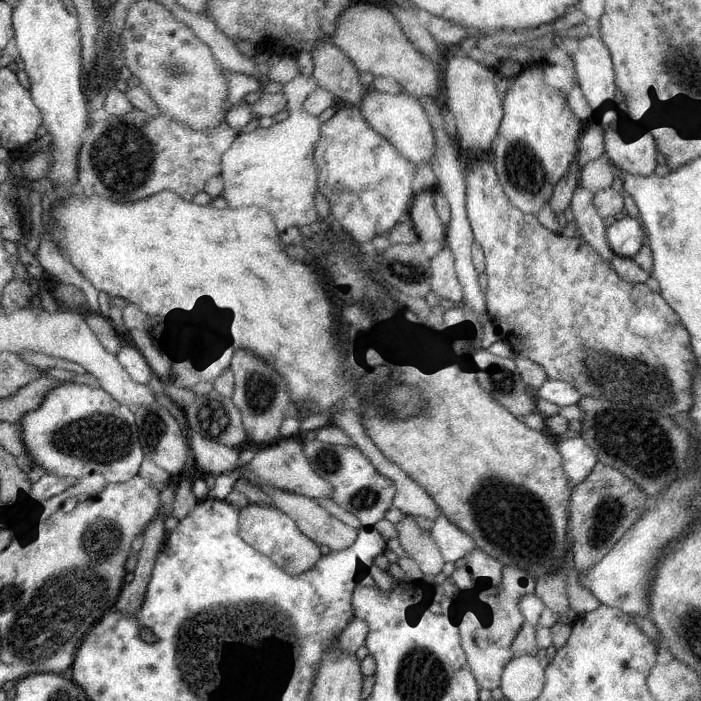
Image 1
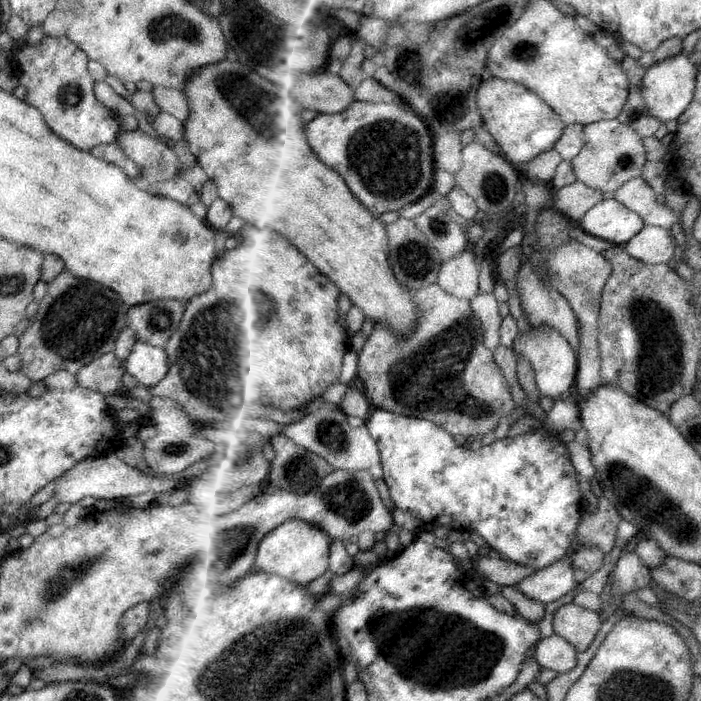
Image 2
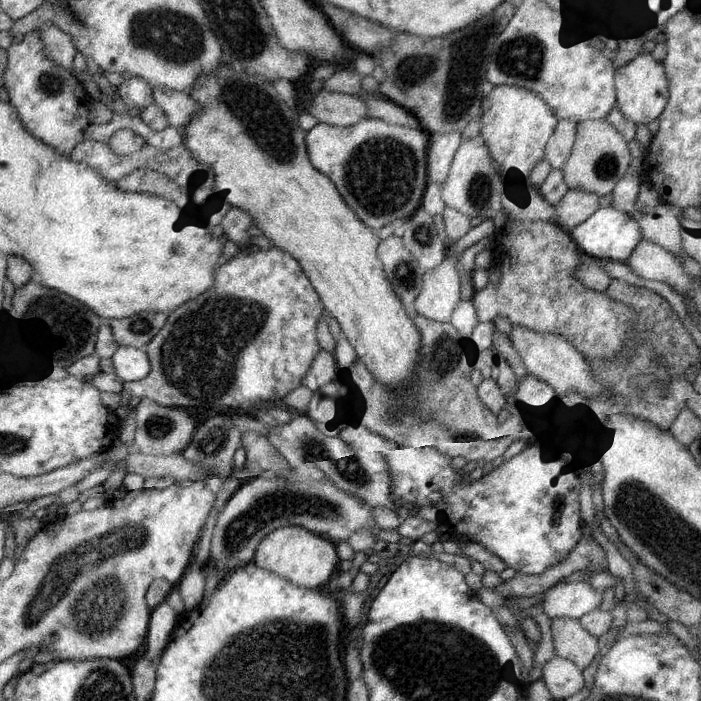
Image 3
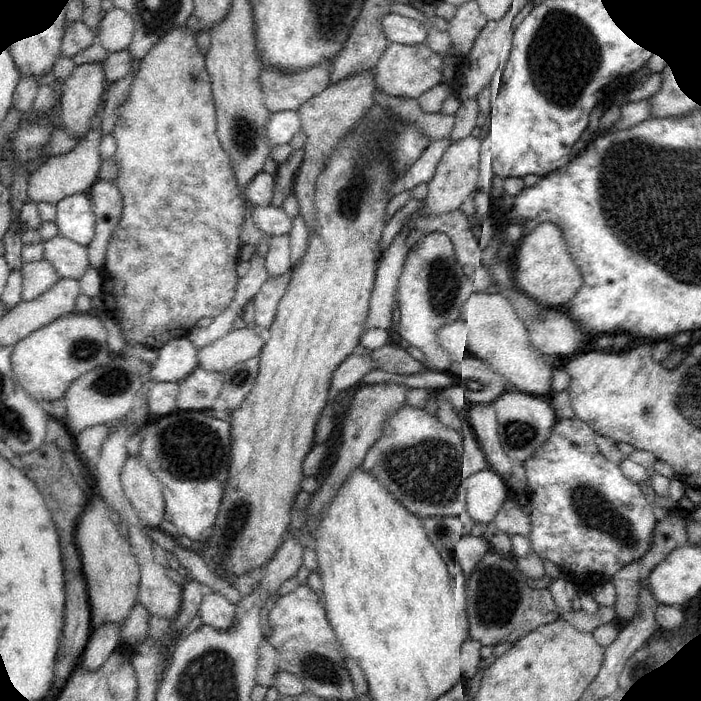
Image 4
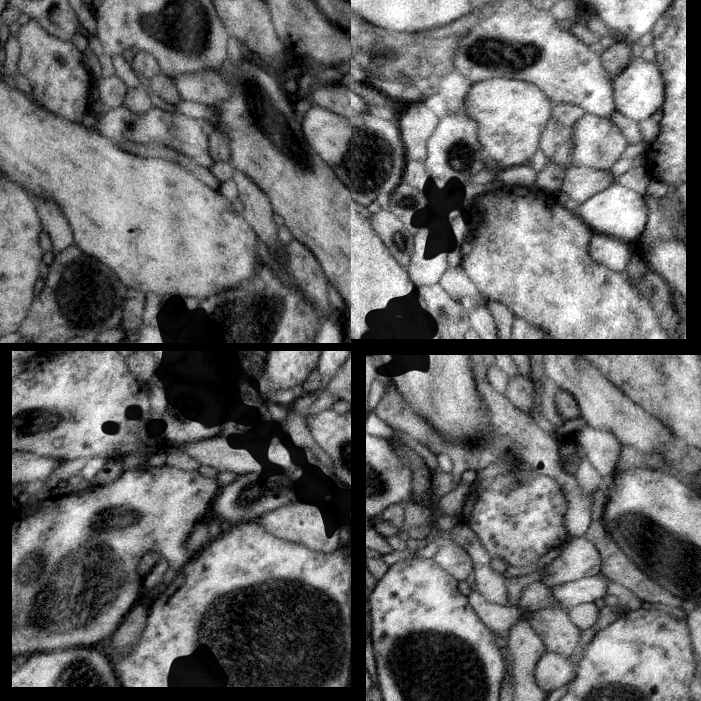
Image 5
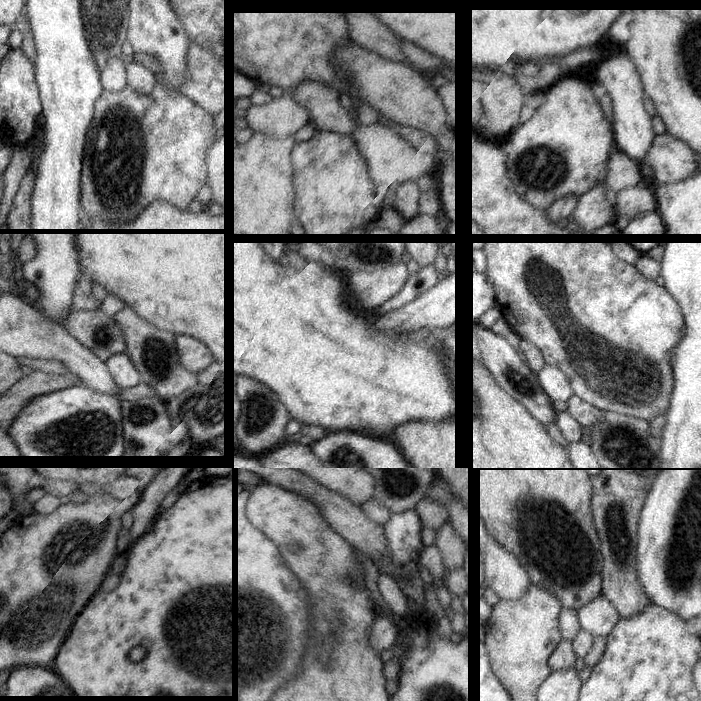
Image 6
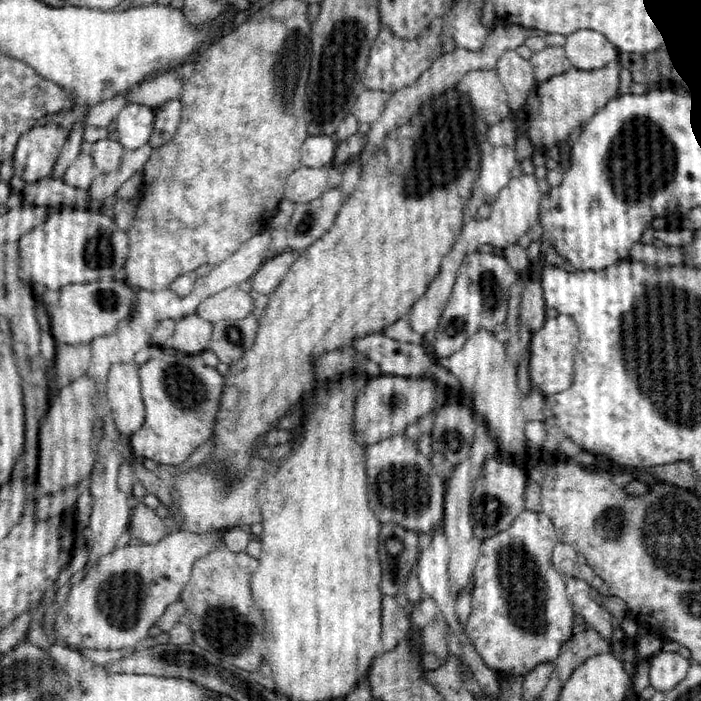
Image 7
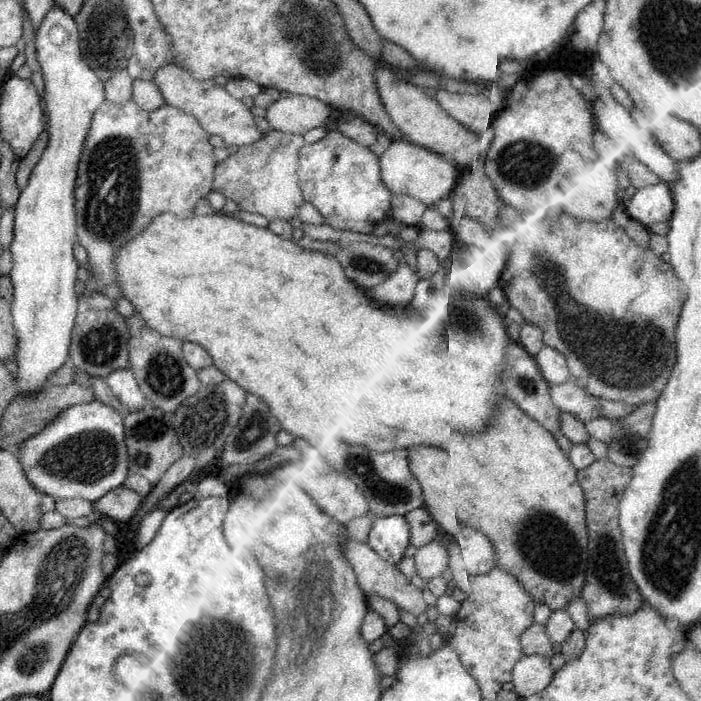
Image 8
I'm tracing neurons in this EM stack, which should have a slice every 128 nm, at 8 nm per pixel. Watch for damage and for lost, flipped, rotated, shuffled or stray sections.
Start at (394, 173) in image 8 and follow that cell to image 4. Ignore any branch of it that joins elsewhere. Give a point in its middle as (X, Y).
(143, 492)

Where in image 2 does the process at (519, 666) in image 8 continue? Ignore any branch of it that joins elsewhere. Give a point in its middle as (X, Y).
(556, 654)

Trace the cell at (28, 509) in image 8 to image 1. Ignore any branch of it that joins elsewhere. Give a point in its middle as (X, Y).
(8, 436)

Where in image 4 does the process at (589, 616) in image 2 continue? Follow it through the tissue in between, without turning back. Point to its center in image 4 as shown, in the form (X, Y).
(468, 21)

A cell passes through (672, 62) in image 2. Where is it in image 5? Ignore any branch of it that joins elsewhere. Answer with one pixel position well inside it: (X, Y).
(639, 88)

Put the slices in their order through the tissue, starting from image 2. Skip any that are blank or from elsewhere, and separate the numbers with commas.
2, 3, 5, 4, 7, 1, 6, 8

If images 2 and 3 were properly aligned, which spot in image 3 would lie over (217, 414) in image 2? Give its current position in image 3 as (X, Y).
(194, 401)

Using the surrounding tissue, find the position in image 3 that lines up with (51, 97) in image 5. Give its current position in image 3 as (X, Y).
(29, 130)

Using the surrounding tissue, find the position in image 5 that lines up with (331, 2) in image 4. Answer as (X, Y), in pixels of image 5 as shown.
(661, 555)

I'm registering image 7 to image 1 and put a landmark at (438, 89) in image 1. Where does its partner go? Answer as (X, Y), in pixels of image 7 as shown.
(86, 351)

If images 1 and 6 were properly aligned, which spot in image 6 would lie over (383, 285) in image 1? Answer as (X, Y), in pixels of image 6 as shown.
(366, 271)

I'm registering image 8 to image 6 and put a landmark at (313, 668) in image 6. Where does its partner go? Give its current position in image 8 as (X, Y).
(300, 688)

